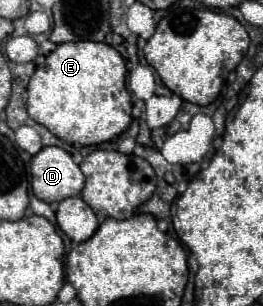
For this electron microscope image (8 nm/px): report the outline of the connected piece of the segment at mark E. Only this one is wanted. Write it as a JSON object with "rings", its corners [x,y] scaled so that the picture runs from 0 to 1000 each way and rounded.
{"rings":[[[346,131],[224,144],[179,183],[171,209],[148,216],[118,248],[103,281],[99,359],[141,405],[163,405],[186,431],[247,464],[300,464],[316,477],[392,471],[468,438],[502,399],[498,320],[475,288],[479,242],[479,203],[430,150]]]}

